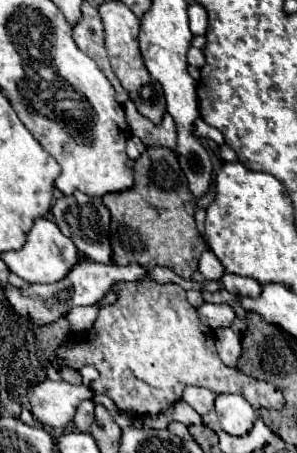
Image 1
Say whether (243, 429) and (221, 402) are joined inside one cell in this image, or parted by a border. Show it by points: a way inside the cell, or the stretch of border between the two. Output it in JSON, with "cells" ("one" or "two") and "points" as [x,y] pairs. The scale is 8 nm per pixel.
{"cells":"one","points":[[236,415]]}

